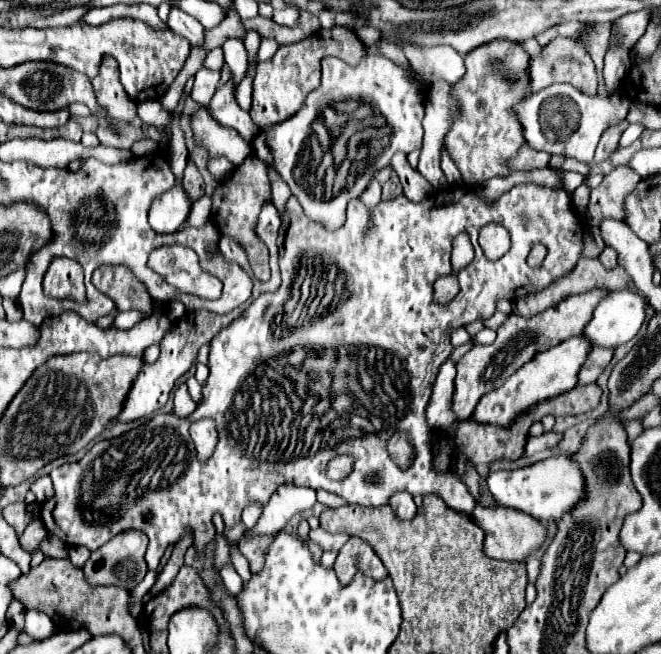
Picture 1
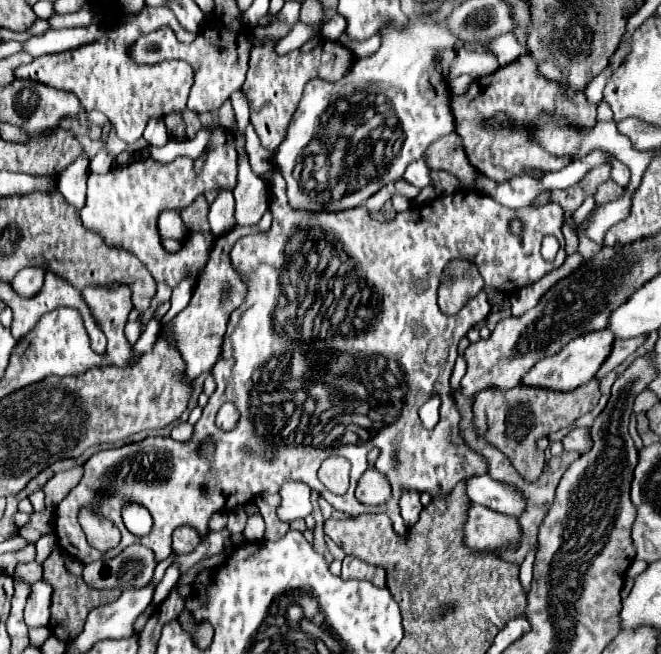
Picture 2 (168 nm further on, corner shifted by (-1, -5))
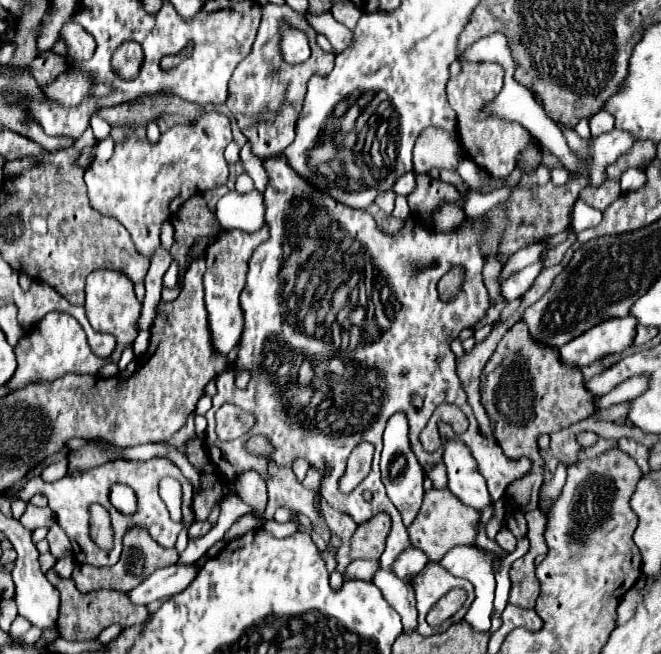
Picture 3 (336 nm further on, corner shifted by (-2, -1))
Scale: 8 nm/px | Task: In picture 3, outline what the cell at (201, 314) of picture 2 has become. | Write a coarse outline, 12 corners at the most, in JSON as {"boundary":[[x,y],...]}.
{"boundary":[[225,231],[205,249],[205,305],[213,347],[241,339],[253,249],[269,237]]}

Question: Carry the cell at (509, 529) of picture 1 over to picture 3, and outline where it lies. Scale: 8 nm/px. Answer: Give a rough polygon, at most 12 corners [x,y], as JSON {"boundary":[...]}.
{"boundary":[[431,489],[407,527],[431,563],[473,545],[479,511]]}

